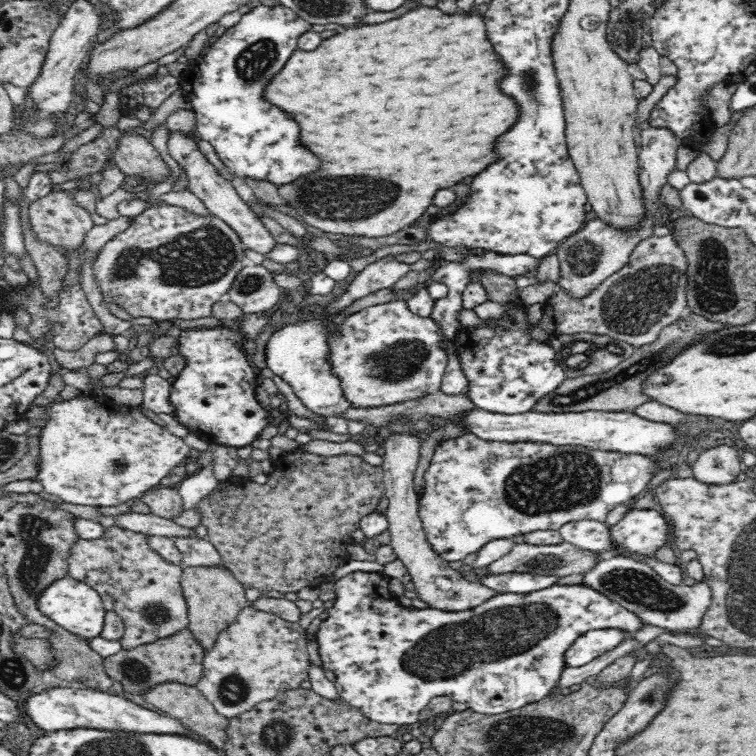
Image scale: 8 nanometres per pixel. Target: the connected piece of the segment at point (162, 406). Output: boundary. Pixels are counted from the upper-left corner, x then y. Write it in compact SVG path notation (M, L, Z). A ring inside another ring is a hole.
M148 374L143 383L144 386L141 388L143 392L142 406L158 414L174 415L174 405L170 401L172 383L158 375Z

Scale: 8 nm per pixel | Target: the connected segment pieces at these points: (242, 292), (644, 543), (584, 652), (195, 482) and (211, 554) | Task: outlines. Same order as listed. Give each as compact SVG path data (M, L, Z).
M246 263L237 272L225 300L236 304L243 315L262 314L279 306L280 287L272 281L269 270L261 265Z
M630 510L616 524L609 527L614 544L626 553L652 555L658 546L668 542L669 525L658 510Z
M615 628L589 630L578 635L578 638L575 638L574 642L570 644L570 648L562 654L564 665L571 668L580 667L594 658L602 656L604 652L616 648L624 637L630 636L629 632Z
M210 462L208 466L187 476L177 485L180 495L182 495L183 511L192 509L203 496L219 486L219 481L216 480L211 468Z
M172 536L174 545L182 552L182 566L222 566L217 550L206 538Z

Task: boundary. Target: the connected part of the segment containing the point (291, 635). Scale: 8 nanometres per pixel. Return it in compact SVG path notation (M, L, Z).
M248 605L230 626L218 633L214 646L205 652L203 676L195 688L213 704L216 713L230 719L252 710L260 702L269 701L278 693L300 689L303 682L310 681L310 668L307 635L302 626Z

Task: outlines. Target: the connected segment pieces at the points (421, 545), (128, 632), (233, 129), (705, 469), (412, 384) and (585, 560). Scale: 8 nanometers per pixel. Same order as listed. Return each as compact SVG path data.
M388 433L384 439L383 448L386 450L381 465L385 494L388 497L387 519L390 531L390 546L397 558L406 566L411 580L419 594L419 598L430 607L446 610L470 610L488 602L498 594L493 588L464 579L459 571L452 569L440 554L434 552L430 541L426 538L424 527L419 515L419 495L414 491L414 470L418 464L419 450L422 442L408 434Z
M112 525L105 528L98 538L76 539L66 559L68 577L90 585L100 597L112 594L113 611L125 626L121 640L123 650L150 645L189 624L187 602L181 587L182 566L166 561L152 549L148 536Z
M251 6L250 11L243 14L237 24L227 28L206 49L205 54L200 54L196 60L190 62L179 78L179 86L192 103L195 114L194 132L201 142L208 141L215 148L220 160L239 178L252 177L284 186L288 182L304 178L318 166L316 158L300 146L298 126L284 112L266 104L261 97L264 85L274 76L276 70L282 68L288 56L296 50L298 37L310 31L310 27L308 21L285 6Z
M715 444L701 451L691 468L692 476L702 484L730 484L740 474L740 462L735 448Z
M394 298L394 300L376 304L376 306L368 306L368 308L360 310L360 312L346 316L340 323L332 324L332 330L328 331L325 334L325 337L328 347L327 361L331 368L329 372L336 378L339 378L344 398L346 399L346 402L349 402L349 406L352 408L380 408L380 406L402 404L402 402L410 402L418 400L418 398L424 398L424 396L430 396L430 394L434 394L434 392L438 392L439 390L448 360L444 349L440 347L440 340L443 340L444 336L438 324L436 324L432 318L422 318L422 316L417 316L414 312L411 312L406 300Z
M562 541L555 545L534 546L526 543L516 543L512 552L502 556L487 566L483 572L485 574L502 574L509 572L528 573L538 576L555 576L556 578L564 578L564 576L574 576L574 574L588 574L602 558L598 558L598 554L589 550L584 550Z

